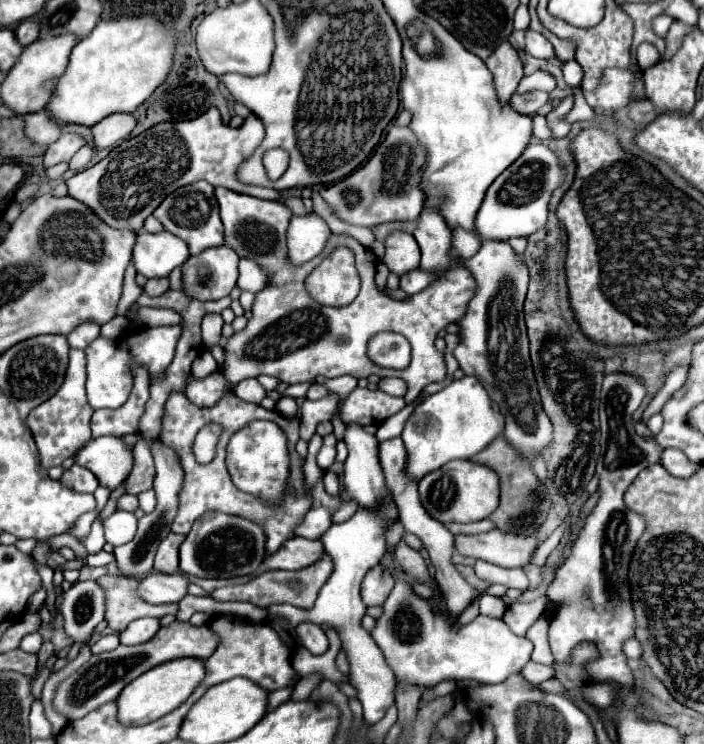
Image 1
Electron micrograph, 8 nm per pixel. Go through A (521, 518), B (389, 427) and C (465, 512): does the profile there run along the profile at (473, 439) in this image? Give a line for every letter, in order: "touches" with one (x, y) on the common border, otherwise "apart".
A: touches (485, 447)
B: touches (406, 419)
C: touches (443, 465)

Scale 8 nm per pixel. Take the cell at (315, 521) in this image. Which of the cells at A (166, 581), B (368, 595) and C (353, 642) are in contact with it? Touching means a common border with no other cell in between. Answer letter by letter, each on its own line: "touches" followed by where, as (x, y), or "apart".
A: apart
B: apart
C: touches (326, 531)

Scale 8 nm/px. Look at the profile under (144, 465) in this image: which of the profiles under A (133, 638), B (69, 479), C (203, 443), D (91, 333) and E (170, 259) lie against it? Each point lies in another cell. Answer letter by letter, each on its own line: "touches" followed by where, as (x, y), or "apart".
A: apart
B: apart
C: apart
D: apart
E: apart

